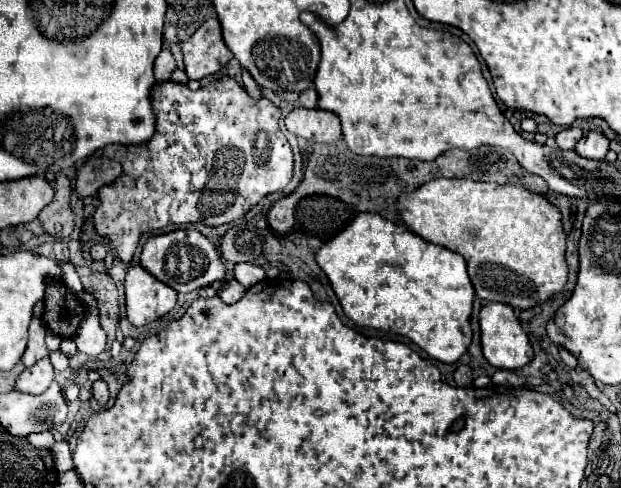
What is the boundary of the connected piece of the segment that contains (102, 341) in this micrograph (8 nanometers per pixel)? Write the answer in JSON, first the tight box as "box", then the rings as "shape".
{"box":[76,294,106,356],"shape":[[[80,294],[80,300],[86,306],[86,318],[80,322],[80,332],[76,332],[76,346],[80,352],[88,356],[98,356],[106,348],[106,332],[98,324],[98,310],[96,300],[92,294]]]}

